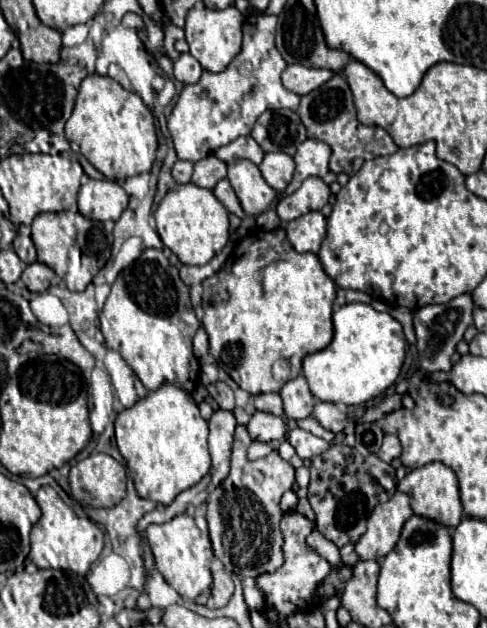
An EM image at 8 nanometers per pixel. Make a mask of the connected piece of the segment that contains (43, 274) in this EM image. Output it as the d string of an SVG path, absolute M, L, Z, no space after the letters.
M32 263L22 273L22 283L32 293L44 293L54 283L54 279L56 279L56 273L42 263Z

